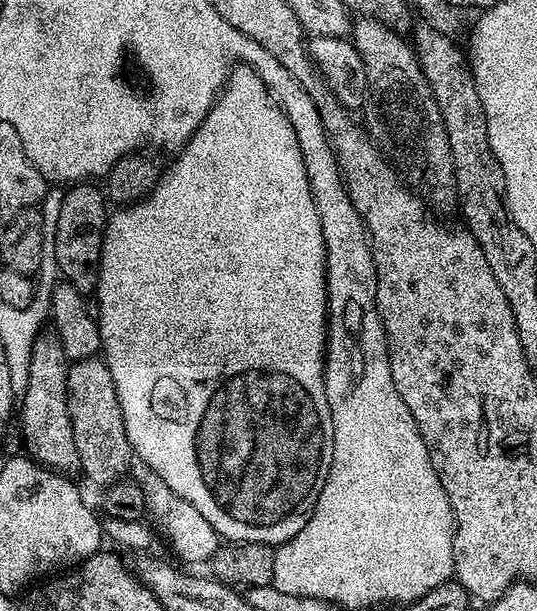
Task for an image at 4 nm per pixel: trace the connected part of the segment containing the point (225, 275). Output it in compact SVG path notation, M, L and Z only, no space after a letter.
M240 64L229 73L228 81L224 83L223 91L217 97L206 120L196 129L194 136L184 145L183 149L186 156L181 158L180 165L176 166L176 169L172 170L172 173L164 179L161 191L157 191L157 195L153 195L148 205L138 206L133 210L128 209L124 214L116 217L115 222L108 222L106 232L109 233L109 236L107 246L105 246L104 274L100 289L104 303L104 330L106 331L108 352L105 362L110 368L110 376L114 376L114 388L118 392L118 404L122 408L122 420L126 424L126 436L132 445L132 453L139 461L141 458L148 465L147 469L151 473L162 476L162 480L166 480L166 484L170 488L174 488L174 492L178 492L178 496L182 496L182 500L186 500L186 504L194 504L194 508L198 508L198 512L202 512L202 516L206 516L206 520L210 520L210 524L221 539L230 542L267 542L269 544L289 542L295 534L302 532L302 528L306 528L306 520L310 520L318 496L322 492L323 482L327 478L327 473L330 472L331 453L334 452L334 424L332 423L332 409L328 403L330 390L324 380L324 363L330 329L328 253L324 247L322 224L316 211L316 201L308 183L304 157L288 115L285 114L284 107L274 97L267 84L256 75L256 71L251 66Z

